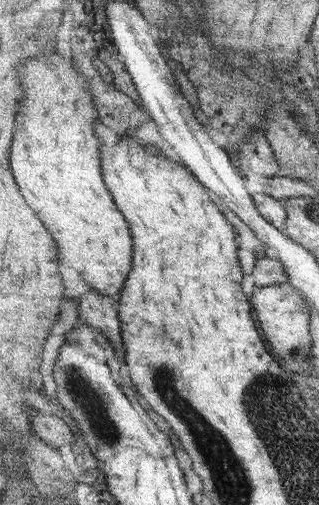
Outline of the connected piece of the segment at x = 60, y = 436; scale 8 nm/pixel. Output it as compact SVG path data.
M38 410L29 411L30 423L34 428L34 433L42 438L53 448L62 447L62 445L72 445L74 443L74 433L66 421L54 414L41 413Z

